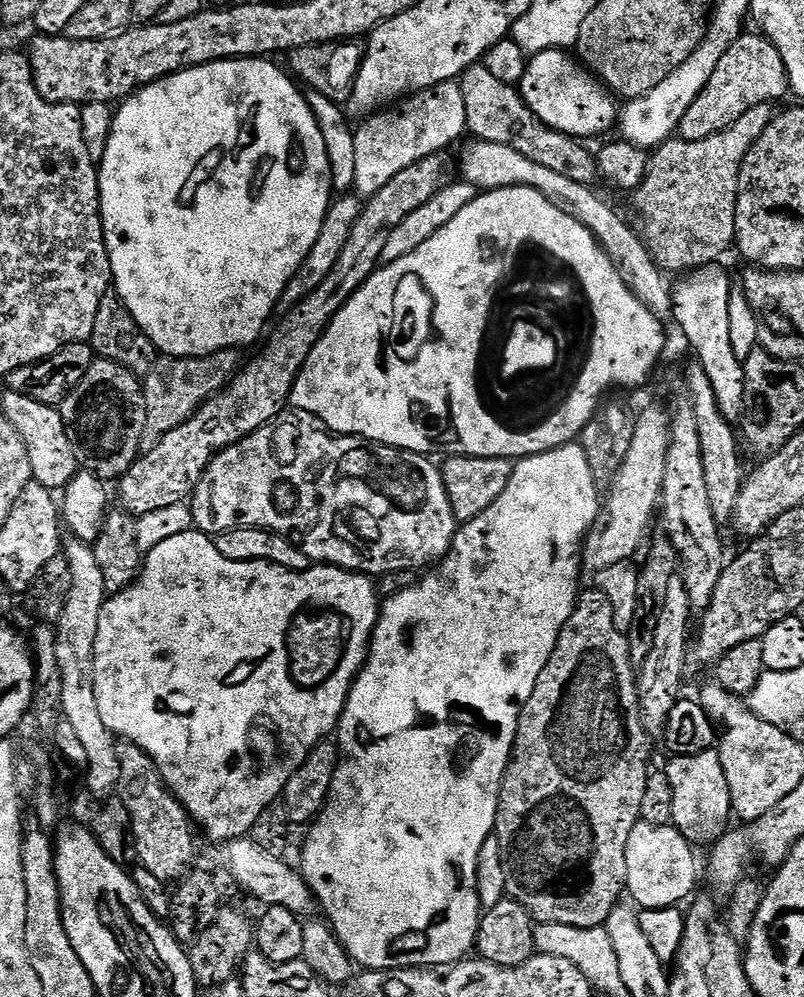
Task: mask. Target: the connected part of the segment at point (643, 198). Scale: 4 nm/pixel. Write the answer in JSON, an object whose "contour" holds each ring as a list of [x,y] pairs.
{"contour":[[[771,103],[754,106],[738,122],[726,130],[701,140],[669,138],[649,155],[648,169],[634,190],[636,212],[640,215],[640,228],[653,263],[665,273],[685,274],[693,269],[717,263],[727,248],[733,247],[736,238],[736,187],[740,177],[740,163],[750,146],[766,130],[772,120]]]}

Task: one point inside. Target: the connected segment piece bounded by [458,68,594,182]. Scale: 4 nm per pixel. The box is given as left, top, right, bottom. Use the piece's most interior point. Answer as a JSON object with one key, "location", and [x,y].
{"location":[495,113]}

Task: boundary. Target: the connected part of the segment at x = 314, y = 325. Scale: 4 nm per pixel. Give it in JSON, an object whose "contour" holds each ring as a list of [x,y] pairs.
{"contour":[[[439,155],[427,156],[426,159],[419,160],[414,166],[406,166],[406,170],[401,170],[400,173],[394,174],[394,178],[390,178],[390,182],[386,182],[386,186],[382,186],[382,190],[378,190],[378,194],[367,197],[363,201],[364,209],[361,210],[360,216],[358,212],[358,215],[355,217],[352,229],[348,235],[348,241],[346,241],[344,249],[340,252],[338,262],[332,267],[330,274],[326,274],[324,281],[305,300],[301,300],[299,304],[293,306],[285,315],[288,317],[276,329],[274,329],[275,327],[271,329],[271,332],[273,331],[272,337],[270,337],[270,332],[270,335],[267,337],[267,340],[269,339],[268,345],[265,346],[264,352],[258,353],[245,368],[243,365],[242,370],[237,371],[231,381],[225,384],[224,389],[216,393],[215,396],[210,397],[189,420],[182,422],[174,430],[170,430],[166,435],[159,437],[153,443],[156,445],[148,453],[145,451],[130,466],[128,473],[120,477],[118,487],[120,487],[121,505],[119,504],[119,507],[129,517],[139,518],[150,514],[150,510],[162,510],[166,506],[185,503],[190,489],[195,487],[197,481],[200,480],[201,473],[204,472],[209,461],[212,460],[217,452],[234,446],[239,440],[245,440],[250,434],[254,434],[254,430],[271,424],[273,420],[283,413],[280,411],[284,407],[286,409],[289,407],[292,398],[292,387],[296,385],[296,379],[306,362],[306,358],[314,350],[314,346],[320,340],[320,335],[328,329],[329,322],[336,317],[340,307],[376,271],[381,263],[380,255],[383,254],[384,247],[389,247],[394,229],[410,214],[414,214],[414,210],[418,210],[418,206],[430,202],[430,198],[434,198],[434,194],[438,194],[441,188],[445,187],[444,164],[440,159]]]}

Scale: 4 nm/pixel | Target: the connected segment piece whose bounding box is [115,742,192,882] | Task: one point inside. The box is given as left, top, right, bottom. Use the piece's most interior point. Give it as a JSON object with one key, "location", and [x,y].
{"location":[163,845]}

